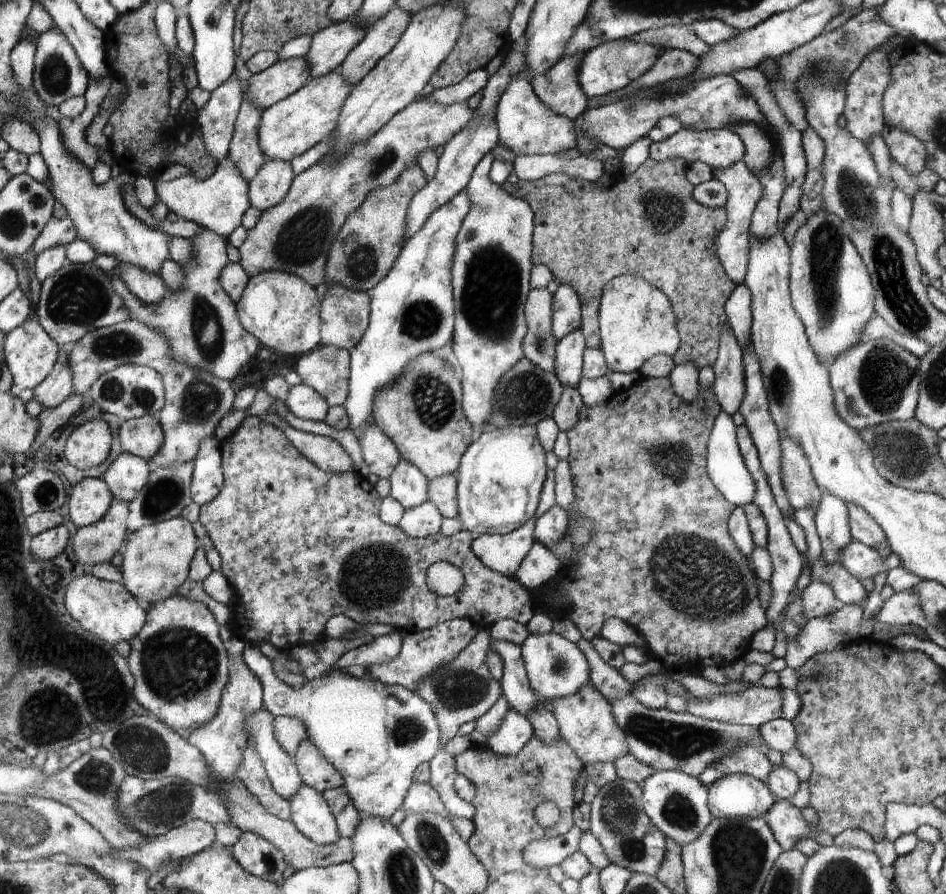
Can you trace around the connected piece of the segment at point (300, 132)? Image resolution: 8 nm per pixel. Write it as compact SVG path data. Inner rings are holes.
M333 71L319 78L310 78L295 94L264 109L257 127L257 138L265 162L276 160L289 164L295 157L327 140L337 126L343 102L348 99L351 88L338 71Z

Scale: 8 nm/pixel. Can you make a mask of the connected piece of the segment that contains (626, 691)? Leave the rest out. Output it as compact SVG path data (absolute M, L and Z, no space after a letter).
M581 640L577 646L587 661L590 682L606 699L618 699L622 695L630 695L635 690L634 683L627 682L619 670L607 666L599 658L590 641Z

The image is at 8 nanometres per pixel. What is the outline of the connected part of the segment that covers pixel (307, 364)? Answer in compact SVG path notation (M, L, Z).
M320 345L296 362L295 372L303 385L316 390L332 408L348 397L350 364L350 351Z

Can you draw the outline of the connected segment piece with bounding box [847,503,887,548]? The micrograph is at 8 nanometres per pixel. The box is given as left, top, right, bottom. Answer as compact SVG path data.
M855 503L847 504L849 528L853 541L874 547L886 541L882 528L866 510Z

